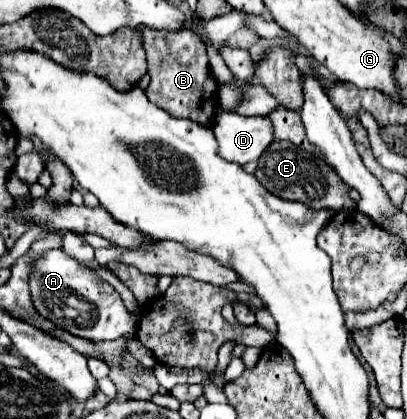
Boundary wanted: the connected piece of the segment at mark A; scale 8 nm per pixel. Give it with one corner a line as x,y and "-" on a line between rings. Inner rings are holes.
48,249
44,255
36,257
32,261
28,285
30,285
34,309
44,319
52,321
56,327
62,327
72,335
84,339
118,339
126,333
136,331
138,313
126,311
116,289
106,281
102,281
94,273
94,269
80,265
64,249
-
74,299
80,299
76,303
76,309
72,307

